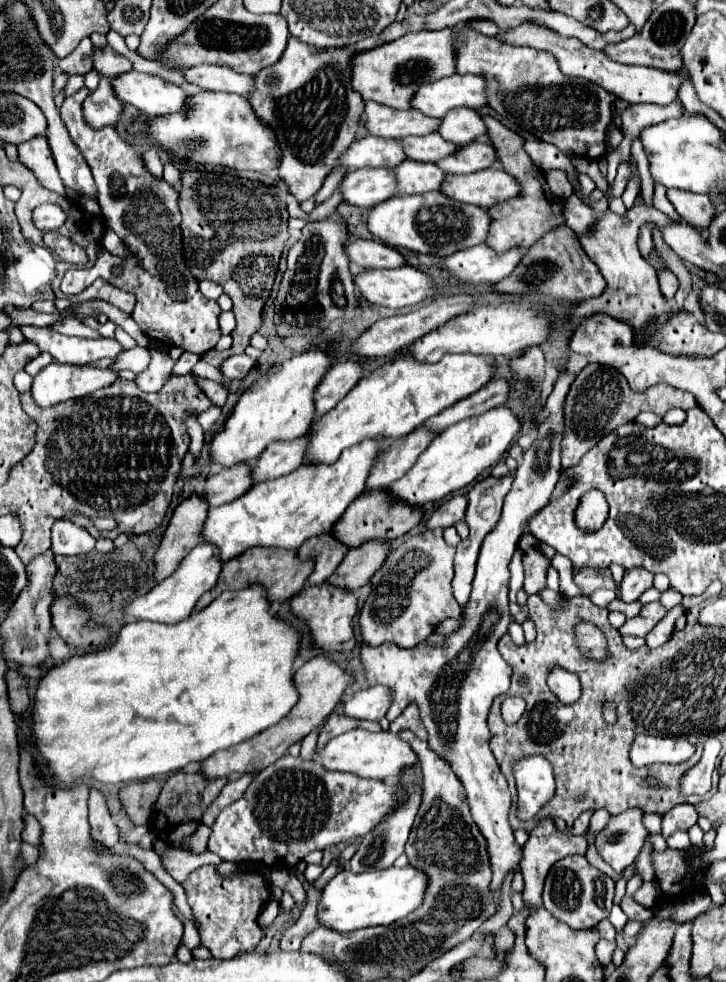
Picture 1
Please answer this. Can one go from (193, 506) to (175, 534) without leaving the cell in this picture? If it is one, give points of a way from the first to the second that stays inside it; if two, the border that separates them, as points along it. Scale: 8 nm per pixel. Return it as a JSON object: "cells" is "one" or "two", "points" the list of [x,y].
{"cells":"one","points":[[186,522]]}

